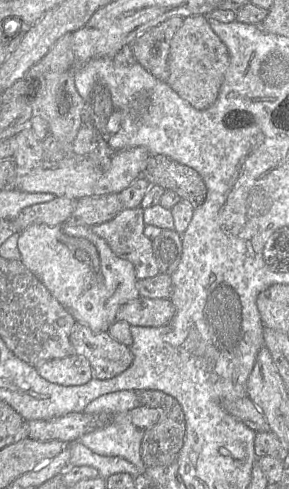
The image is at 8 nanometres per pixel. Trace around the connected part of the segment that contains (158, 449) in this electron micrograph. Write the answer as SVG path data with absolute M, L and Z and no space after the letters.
M161 391L135 392L140 406L160 408L163 419L144 430L141 442L141 459L145 467L164 466L173 463L182 448L185 435L185 417L176 399Z

